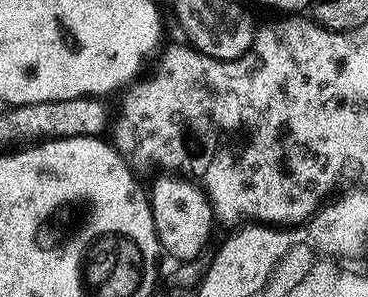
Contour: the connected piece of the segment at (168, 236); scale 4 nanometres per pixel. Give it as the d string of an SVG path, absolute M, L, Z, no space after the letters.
M163 176L155 188L150 189L149 197L153 224L166 257L168 254L175 258L176 263L188 262L208 249L207 241L211 238L211 229L217 226L217 219L211 210L211 201L198 185L179 176Z

